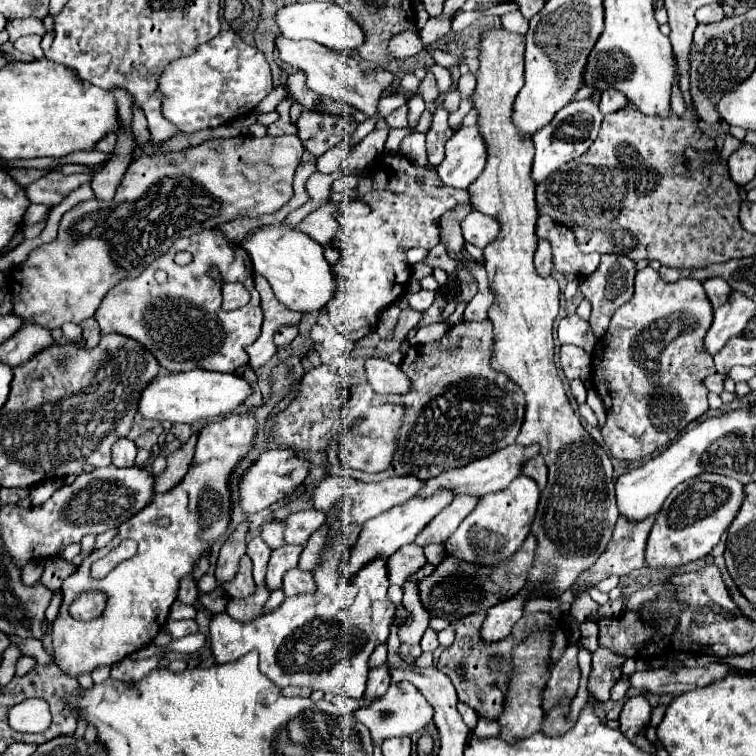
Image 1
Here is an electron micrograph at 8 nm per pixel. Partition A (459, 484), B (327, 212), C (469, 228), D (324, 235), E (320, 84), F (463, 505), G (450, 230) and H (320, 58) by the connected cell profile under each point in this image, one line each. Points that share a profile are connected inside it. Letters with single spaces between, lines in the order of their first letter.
A
B D
C
E H
F
G

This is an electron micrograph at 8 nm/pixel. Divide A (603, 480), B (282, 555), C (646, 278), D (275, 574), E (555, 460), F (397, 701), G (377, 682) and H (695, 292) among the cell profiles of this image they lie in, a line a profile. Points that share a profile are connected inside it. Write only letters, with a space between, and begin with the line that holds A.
A E
B D
C H
F
G

